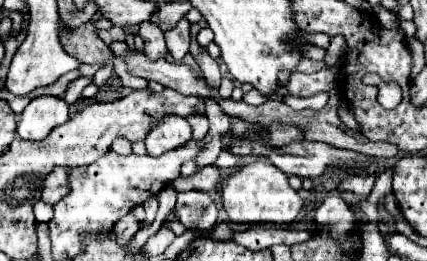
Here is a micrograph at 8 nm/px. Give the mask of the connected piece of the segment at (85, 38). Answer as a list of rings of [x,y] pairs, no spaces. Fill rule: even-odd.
[[[87,22],[75,30],[67,30],[63,26],[59,32],[59,40],[67,54],[75,56],[77,60],[81,60],[85,64],[105,66],[107,62],[113,62],[111,50],[97,36],[95,22]]]

